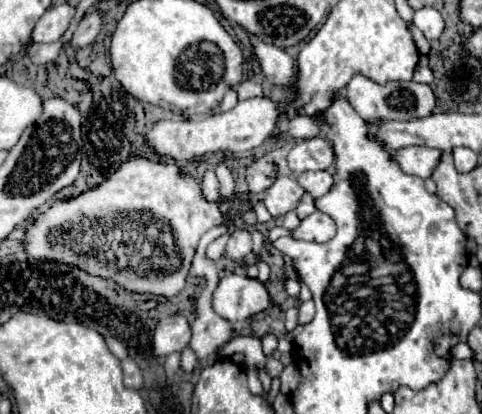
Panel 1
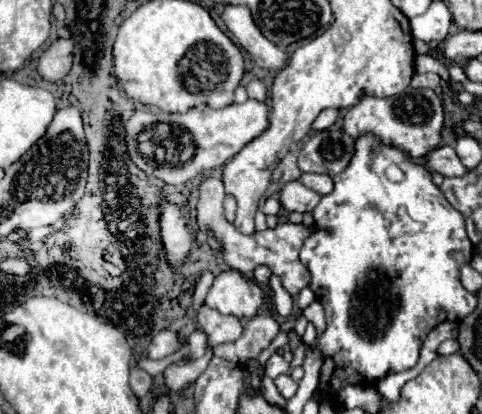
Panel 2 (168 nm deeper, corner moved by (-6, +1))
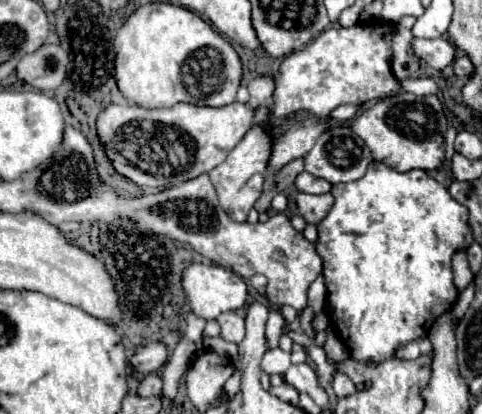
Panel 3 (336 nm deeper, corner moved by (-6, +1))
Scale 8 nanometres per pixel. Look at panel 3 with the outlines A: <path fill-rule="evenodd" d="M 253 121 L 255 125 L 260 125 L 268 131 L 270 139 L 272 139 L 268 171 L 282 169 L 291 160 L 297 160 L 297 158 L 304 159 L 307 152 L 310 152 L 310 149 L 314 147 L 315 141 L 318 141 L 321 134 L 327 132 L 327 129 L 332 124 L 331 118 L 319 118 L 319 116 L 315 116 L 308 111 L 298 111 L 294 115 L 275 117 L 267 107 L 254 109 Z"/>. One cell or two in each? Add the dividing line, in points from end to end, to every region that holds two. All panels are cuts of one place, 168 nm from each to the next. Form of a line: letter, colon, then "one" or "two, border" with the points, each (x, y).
A: one

